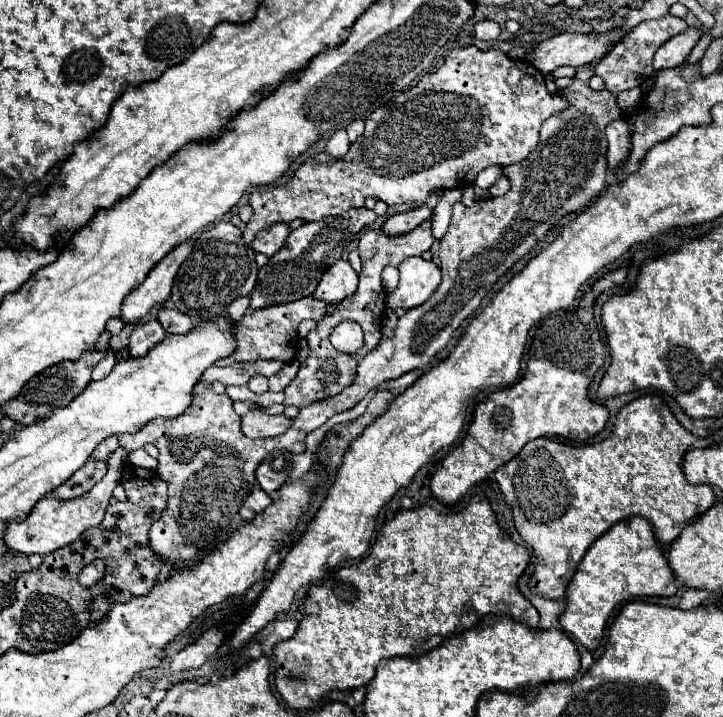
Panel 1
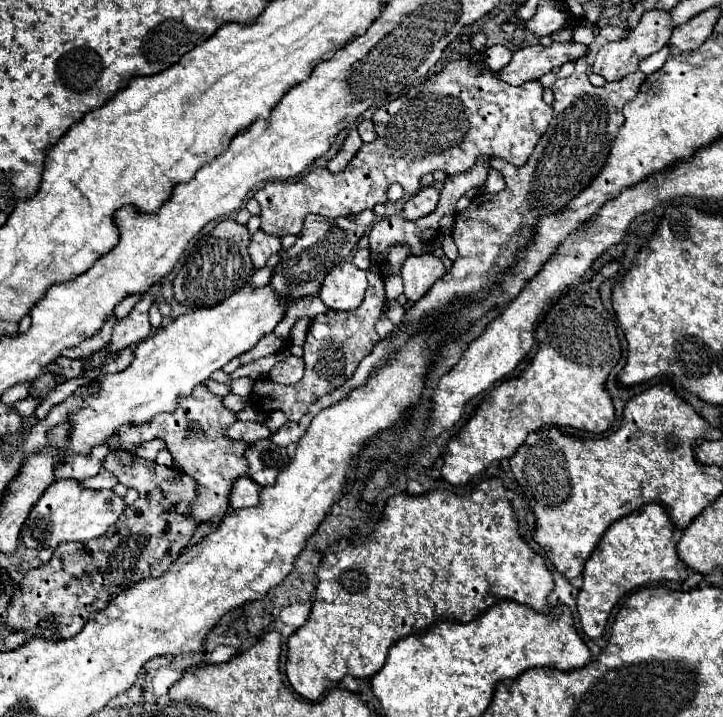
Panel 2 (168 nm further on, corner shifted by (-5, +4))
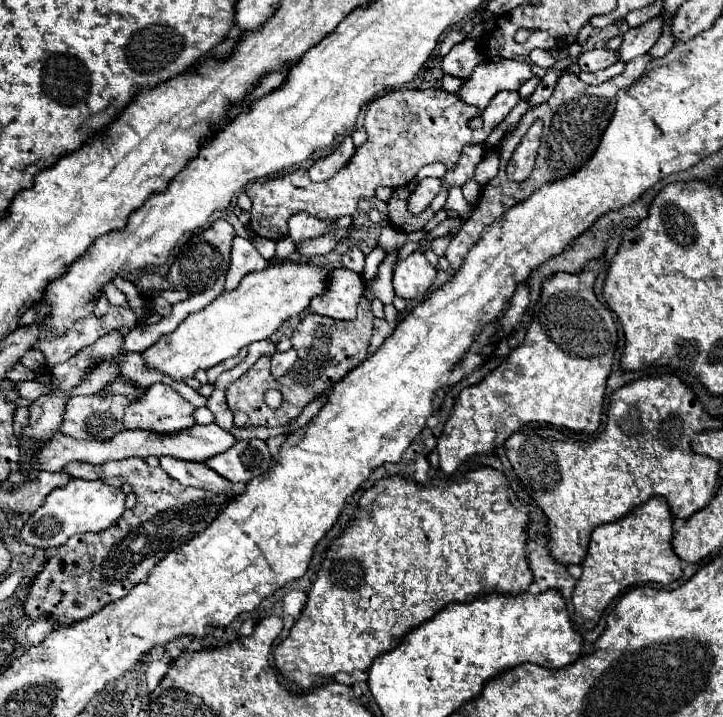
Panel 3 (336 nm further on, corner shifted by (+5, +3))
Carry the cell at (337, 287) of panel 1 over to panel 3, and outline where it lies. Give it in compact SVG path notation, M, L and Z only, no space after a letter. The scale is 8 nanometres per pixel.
M345 267L333 269L329 291L325 291L323 295L311 301L311 311L331 319L353 321L357 315L357 303L359 303L359 297L363 295L363 289L365 289L365 283L357 273Z

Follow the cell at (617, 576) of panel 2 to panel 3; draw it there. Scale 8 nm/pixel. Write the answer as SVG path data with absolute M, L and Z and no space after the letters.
M653 497L639 505L627 517L599 525L591 533L589 551L583 559L583 575L573 591L575 623L581 629L593 629L603 609L627 587L637 583L669 585L681 577L681 559L671 547L673 515L663 497Z

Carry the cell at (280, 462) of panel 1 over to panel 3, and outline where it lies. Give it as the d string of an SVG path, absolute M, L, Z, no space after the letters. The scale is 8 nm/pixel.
M251 439L235 443L223 455L205 459L205 465L231 483L247 483L249 479L263 475L269 469L271 455L265 441Z

